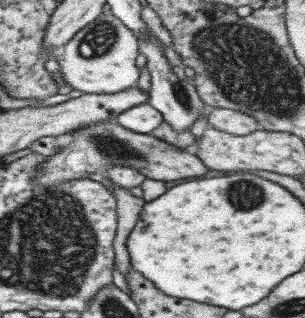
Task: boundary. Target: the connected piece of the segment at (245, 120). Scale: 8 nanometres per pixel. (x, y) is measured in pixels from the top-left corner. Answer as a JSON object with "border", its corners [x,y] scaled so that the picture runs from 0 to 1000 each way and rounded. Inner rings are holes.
{"border":[[[708,336],[679,365],[682,393],[761,425],[813,425],[852,406],[839,371],[787,349]]]}

